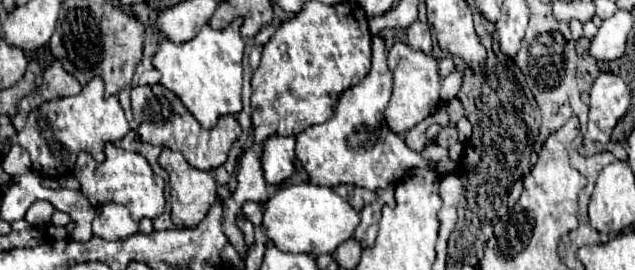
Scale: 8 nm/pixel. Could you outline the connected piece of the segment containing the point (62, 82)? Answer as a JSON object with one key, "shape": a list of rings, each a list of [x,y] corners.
{"shape":[[[54,60],[44,72],[44,82],[42,88],[38,88],[38,94],[42,94],[44,100],[54,100],[62,96],[74,96],[80,90],[82,90],[80,82],[64,70],[60,60]]]}

